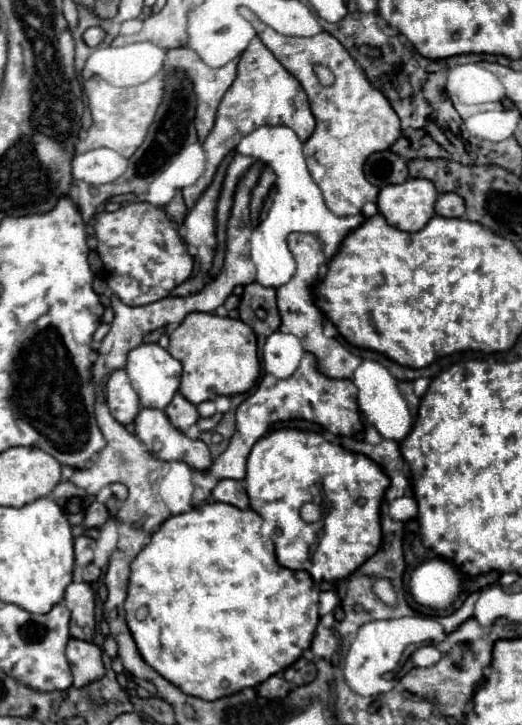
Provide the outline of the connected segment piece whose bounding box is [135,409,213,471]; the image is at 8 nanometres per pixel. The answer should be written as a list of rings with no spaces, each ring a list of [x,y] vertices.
[[[141,409],[135,419],[135,433],[145,449],[163,461],[185,461],[199,471],[209,469],[213,461],[201,439],[189,439],[159,409]]]

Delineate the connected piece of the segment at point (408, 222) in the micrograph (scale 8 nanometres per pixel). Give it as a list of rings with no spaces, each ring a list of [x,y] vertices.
[[[407,179],[401,185],[385,185],[379,193],[379,213],[397,229],[415,233],[435,215],[439,193],[429,179]]]

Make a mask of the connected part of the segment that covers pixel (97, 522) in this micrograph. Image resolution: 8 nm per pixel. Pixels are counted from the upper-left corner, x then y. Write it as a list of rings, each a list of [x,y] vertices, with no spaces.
[[[93,501],[91,507],[89,507],[87,513],[85,513],[83,525],[85,525],[87,529],[93,529],[93,527],[95,527],[95,529],[101,529],[101,527],[107,523],[107,519],[109,519],[109,513],[107,513],[105,505],[99,503],[99,501]]]

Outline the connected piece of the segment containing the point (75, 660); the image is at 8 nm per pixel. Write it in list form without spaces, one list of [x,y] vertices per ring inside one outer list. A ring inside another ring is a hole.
[[[69,639],[67,661],[73,671],[73,687],[85,687],[105,675],[101,649],[95,643]]]

